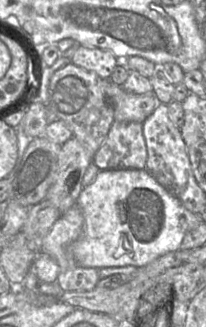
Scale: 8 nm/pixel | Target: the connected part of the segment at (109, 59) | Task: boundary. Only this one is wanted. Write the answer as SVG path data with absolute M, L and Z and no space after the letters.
M80 46L70 61L76 66L96 73L102 79L109 79L115 67L122 64L122 60L110 51L85 46Z

